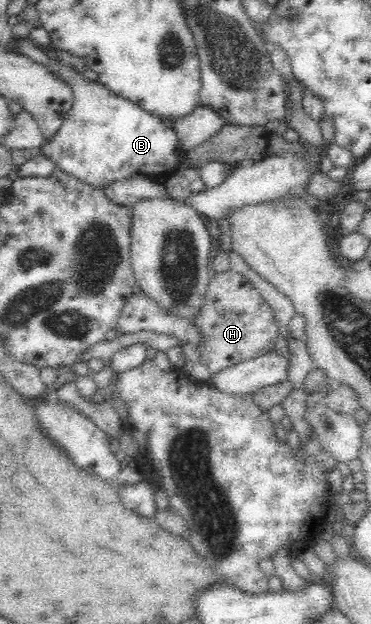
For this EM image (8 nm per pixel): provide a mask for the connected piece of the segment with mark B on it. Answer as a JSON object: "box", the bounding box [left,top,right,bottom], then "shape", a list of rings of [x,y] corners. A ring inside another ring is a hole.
{"box":[41,66,184,189],"shape":[[[60,66],[55,74],[73,90],[73,105],[58,134],[41,145],[41,155],[48,157],[56,168],[100,189],[131,176],[166,182],[177,173],[184,149],[168,122],[115,95],[97,80],[76,76],[72,67]]]}

